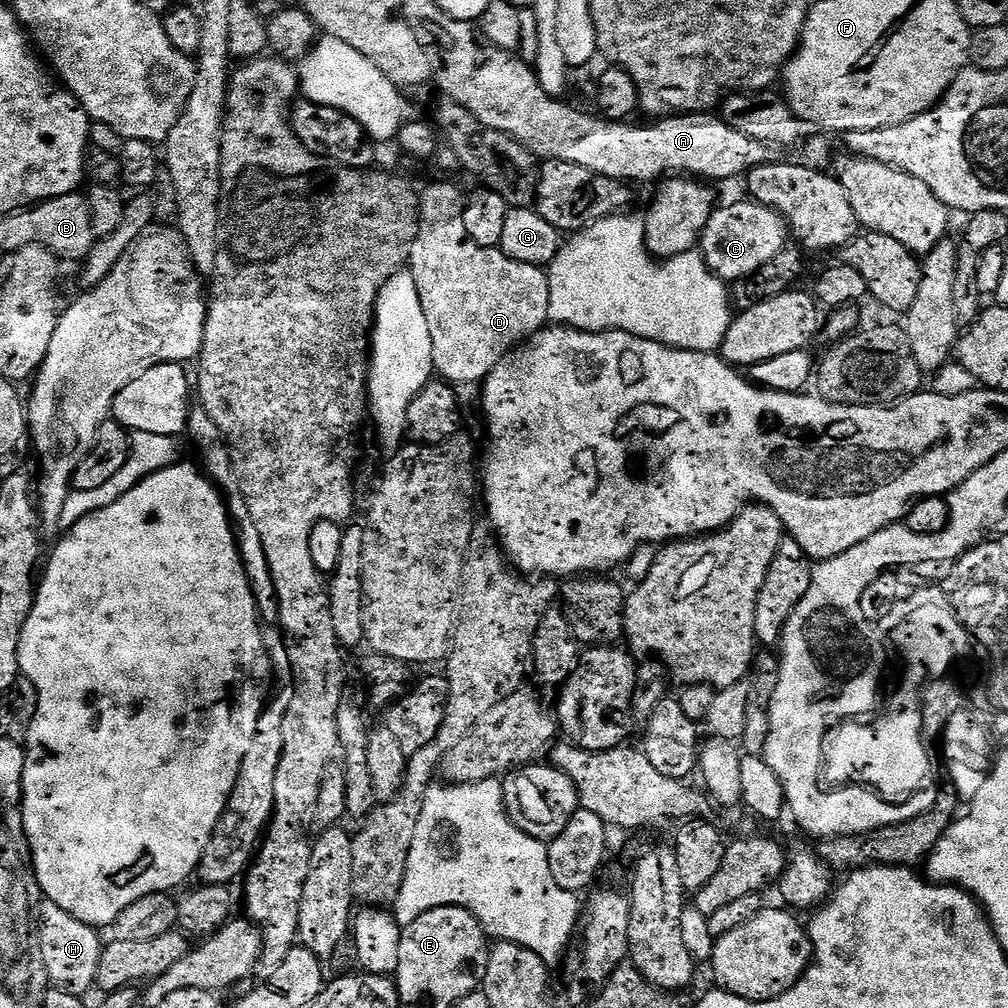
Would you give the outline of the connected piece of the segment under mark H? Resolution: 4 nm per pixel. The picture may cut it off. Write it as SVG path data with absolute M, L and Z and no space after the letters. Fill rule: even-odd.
M45 899L40 906L40 945L42 962L46 962L46 974L51 987L68 991L70 995L83 997L84 992L93 991L102 958L104 944L101 933L86 922L74 918L53 900Z

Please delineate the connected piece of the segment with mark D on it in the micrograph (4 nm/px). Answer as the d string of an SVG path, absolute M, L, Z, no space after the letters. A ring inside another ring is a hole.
M432 184L425 192L423 189L420 196L420 229L407 262L430 326L433 369L453 386L479 385L492 373L494 366L498 366L501 358L549 323L547 271L514 262L499 247L483 248L468 239L464 221L465 203L465 193L460 193L452 184Z

